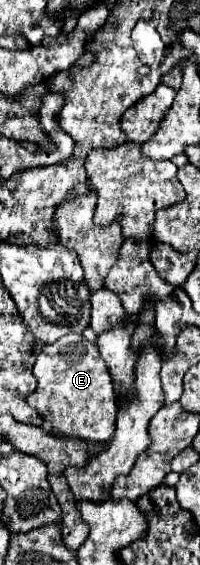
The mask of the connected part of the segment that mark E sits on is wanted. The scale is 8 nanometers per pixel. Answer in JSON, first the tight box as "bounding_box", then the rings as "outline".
{"bounding_box":[27,334,117,442],"outline":[[[69,334],[55,344],[43,346],[35,360],[33,374],[37,378],[37,388],[27,396],[27,402],[51,424],[53,434],[69,434],[91,442],[111,440],[117,402],[109,370],[93,342],[81,334]]]}

